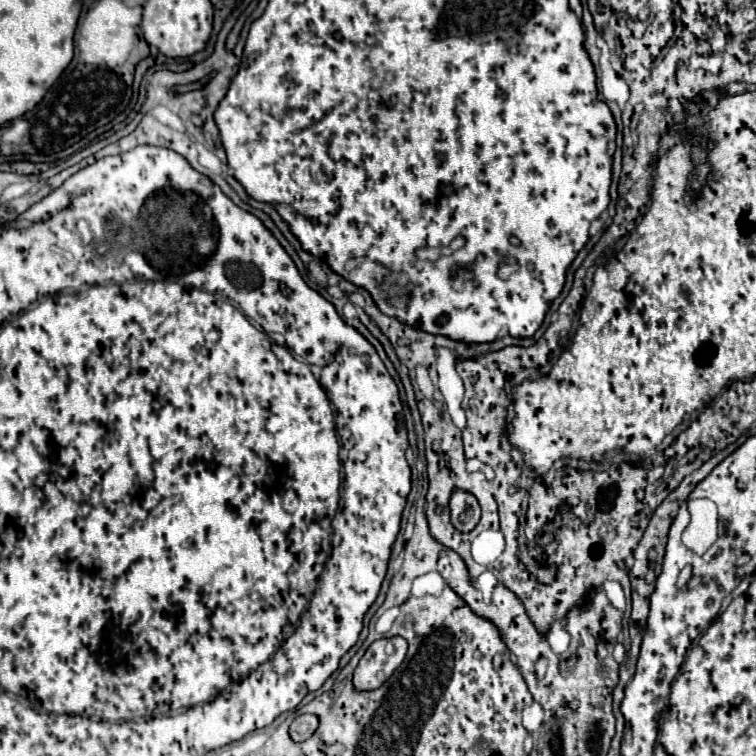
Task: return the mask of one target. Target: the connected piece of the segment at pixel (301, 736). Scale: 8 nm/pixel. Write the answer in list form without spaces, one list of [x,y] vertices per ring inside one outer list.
[[[314,714],[298,716],[290,726],[290,734],[294,736],[296,742],[308,740],[316,730],[318,730],[318,716],[314,716]]]

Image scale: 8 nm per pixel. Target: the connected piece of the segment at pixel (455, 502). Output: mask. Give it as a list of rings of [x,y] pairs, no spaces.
[[[456,490],[452,494],[450,512],[452,512],[452,524],[458,532],[470,532],[480,520],[478,500],[472,494],[466,494],[464,490]]]

